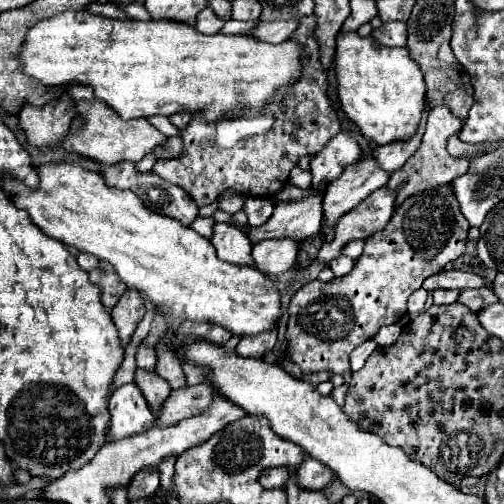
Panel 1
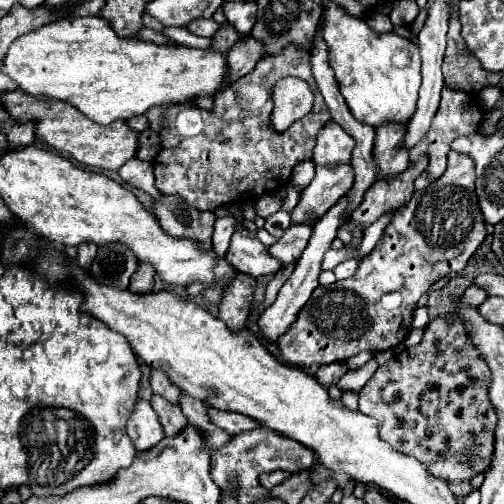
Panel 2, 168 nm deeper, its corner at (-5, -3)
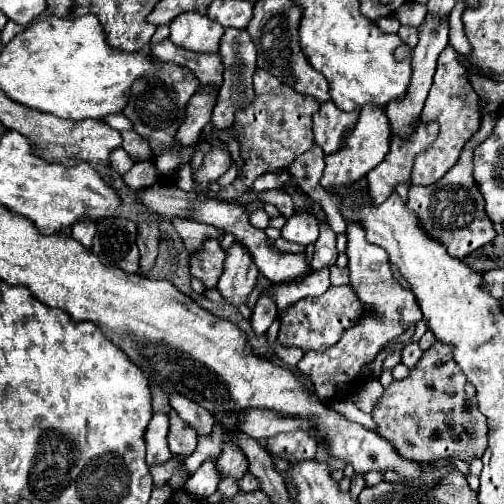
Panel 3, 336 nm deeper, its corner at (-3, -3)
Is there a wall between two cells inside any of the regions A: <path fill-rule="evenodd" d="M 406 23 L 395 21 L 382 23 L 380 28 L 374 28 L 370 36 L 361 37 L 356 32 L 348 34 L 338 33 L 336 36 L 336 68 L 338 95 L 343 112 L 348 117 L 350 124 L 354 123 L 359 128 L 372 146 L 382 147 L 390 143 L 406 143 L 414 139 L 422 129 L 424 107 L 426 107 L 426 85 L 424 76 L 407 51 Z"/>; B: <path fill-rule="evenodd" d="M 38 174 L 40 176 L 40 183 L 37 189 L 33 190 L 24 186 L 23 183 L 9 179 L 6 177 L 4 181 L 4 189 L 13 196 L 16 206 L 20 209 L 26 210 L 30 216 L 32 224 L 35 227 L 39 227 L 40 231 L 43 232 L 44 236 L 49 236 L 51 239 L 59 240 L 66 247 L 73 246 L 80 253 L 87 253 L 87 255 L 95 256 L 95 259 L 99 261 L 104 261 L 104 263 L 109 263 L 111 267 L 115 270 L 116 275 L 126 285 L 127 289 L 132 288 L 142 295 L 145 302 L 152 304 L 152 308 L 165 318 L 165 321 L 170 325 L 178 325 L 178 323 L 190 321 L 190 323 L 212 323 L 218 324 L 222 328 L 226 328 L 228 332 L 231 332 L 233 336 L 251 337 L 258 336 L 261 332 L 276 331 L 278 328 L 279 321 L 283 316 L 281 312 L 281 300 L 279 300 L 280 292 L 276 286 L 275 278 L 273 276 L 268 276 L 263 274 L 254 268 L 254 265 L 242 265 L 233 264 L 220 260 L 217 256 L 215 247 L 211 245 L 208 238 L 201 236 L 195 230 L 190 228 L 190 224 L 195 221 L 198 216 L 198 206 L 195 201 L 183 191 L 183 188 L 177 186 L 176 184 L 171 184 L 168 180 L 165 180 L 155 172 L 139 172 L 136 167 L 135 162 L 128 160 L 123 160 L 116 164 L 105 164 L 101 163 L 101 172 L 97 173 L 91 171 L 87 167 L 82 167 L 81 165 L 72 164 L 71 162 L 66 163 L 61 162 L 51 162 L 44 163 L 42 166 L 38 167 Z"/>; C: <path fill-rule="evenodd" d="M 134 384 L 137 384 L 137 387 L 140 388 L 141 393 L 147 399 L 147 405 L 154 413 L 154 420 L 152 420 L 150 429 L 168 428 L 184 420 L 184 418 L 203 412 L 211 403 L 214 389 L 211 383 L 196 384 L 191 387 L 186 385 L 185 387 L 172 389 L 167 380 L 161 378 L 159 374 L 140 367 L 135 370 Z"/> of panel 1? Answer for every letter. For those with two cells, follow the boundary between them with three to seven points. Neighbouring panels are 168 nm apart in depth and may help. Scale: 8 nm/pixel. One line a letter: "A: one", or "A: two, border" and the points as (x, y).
A: two, border (370, 35), (376, 43), (381, 45), (405, 47)
B: two, border (100, 173), (99, 175), (108, 185), (132, 191), (152, 211), (178, 219), (189, 226)
C: two, border (172, 389), (163, 401), (155, 413)

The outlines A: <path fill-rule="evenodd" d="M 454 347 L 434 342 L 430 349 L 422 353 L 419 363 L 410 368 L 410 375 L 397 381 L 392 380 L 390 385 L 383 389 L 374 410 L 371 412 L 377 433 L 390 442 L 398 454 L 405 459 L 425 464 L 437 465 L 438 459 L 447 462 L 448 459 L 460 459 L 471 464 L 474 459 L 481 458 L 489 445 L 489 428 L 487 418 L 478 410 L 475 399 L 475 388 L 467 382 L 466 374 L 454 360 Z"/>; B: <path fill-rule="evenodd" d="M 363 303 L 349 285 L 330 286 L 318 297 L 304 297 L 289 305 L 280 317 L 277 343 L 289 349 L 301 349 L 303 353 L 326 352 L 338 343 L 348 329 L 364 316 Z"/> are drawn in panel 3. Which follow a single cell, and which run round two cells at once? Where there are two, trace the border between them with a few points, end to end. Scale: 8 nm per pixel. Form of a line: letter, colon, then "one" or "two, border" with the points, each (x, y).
A: one
B: one

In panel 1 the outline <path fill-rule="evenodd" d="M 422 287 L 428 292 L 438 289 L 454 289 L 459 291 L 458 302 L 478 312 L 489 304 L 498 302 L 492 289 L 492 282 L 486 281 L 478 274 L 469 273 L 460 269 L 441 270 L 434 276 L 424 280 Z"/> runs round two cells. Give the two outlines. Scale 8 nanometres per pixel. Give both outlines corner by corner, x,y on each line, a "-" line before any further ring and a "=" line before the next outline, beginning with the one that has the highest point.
460,269
441,270
434,276
424,280
422,287
428,292
438,289
454,289
461,291
464,288
492,288
492,282
486,281
478,274
469,273
=
464,288
459,291
458,302
476,313
481,308
486,308
489,304
498,302
498,298
492,288

